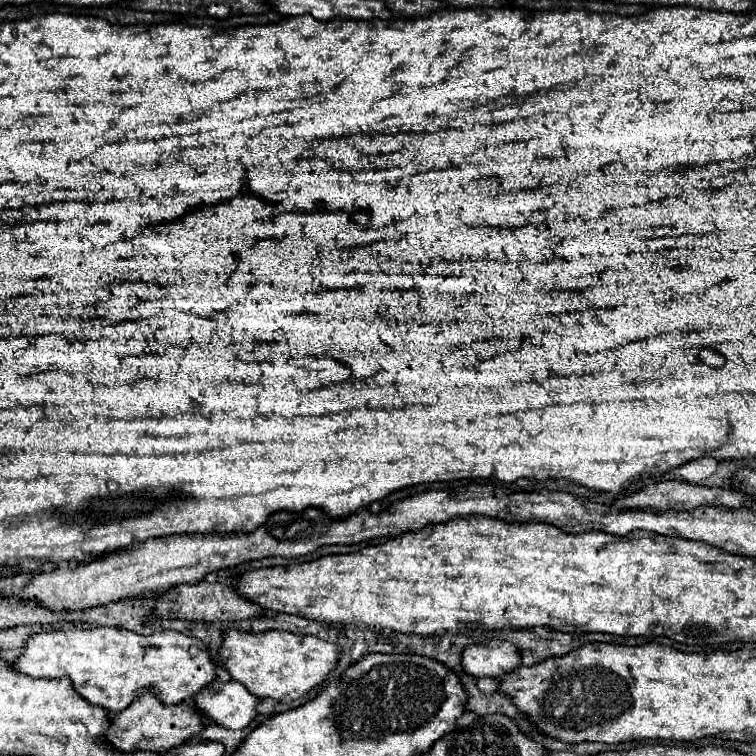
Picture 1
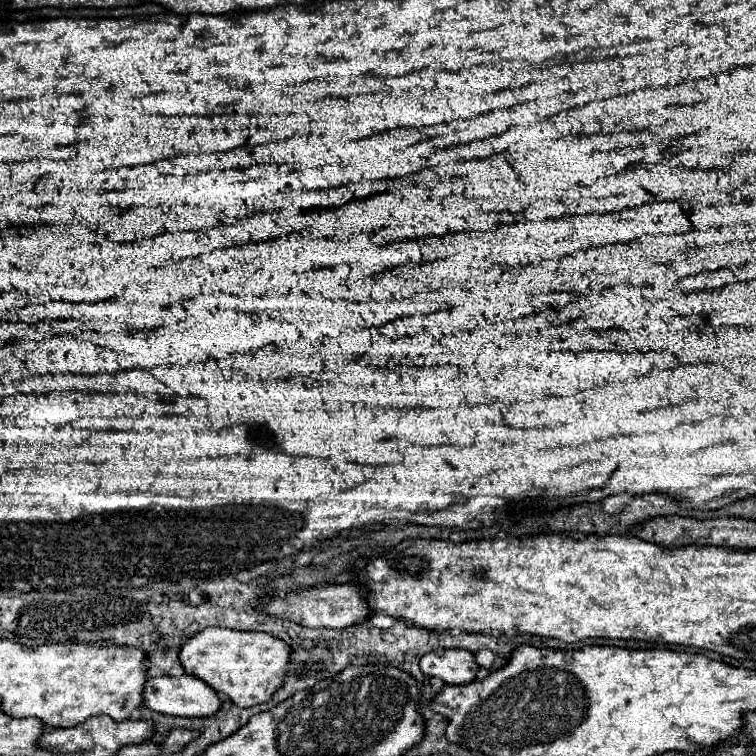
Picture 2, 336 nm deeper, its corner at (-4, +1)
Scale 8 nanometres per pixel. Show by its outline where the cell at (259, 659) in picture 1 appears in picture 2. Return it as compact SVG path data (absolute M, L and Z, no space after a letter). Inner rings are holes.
M206 627L180 647L180 663L184 673L202 679L216 693L226 695L238 707L252 707L268 701L282 685L286 675L290 647L268 633L236 631L222 627Z

